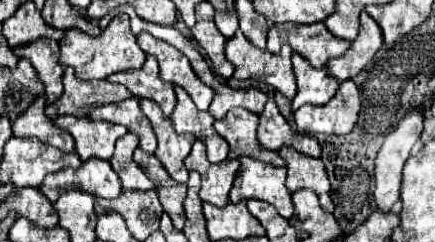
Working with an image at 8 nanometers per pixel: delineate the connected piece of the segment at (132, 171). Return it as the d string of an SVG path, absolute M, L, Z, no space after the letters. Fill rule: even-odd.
M125 134L117 140L115 154L111 156L111 166L121 178L123 190L153 190L155 184L147 178L141 166L133 160L133 150L139 146L139 138L135 134Z

